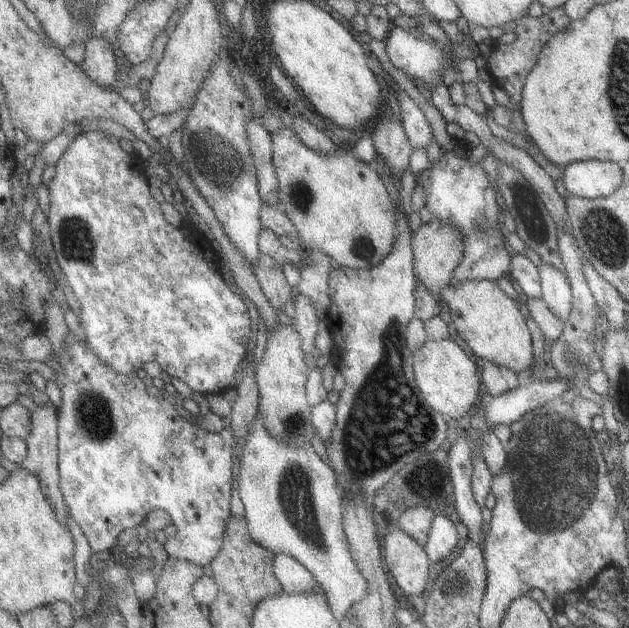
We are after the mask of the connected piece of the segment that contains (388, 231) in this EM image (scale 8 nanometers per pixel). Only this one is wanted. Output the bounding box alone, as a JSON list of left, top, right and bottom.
[273,126,397,269]

